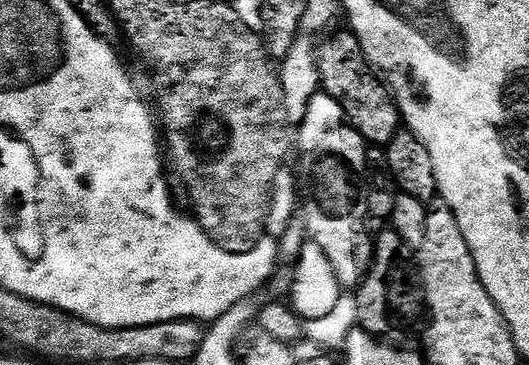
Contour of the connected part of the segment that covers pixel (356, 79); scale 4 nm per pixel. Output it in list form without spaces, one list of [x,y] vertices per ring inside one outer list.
[[[349,29],[337,31],[323,38],[318,49],[321,90],[340,101],[345,122],[357,129],[366,138],[367,144],[374,146],[375,143],[378,149],[385,148],[387,143],[397,137],[400,130],[398,104],[395,103],[390,88],[384,85],[383,80],[370,66],[366,54],[362,52],[358,36]]]

